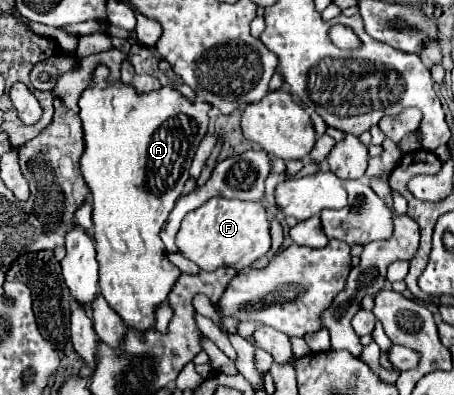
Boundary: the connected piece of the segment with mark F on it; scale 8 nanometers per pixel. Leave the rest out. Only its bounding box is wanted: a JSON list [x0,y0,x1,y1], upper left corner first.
[177,198,271,272]

